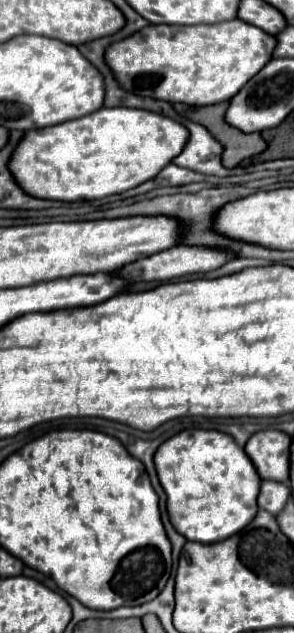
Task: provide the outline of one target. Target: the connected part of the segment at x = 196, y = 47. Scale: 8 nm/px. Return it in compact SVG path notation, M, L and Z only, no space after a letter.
M241 19L213 25L147 25L111 43L105 63L123 91L169 103L213 105L229 101L271 59L275 37Z

